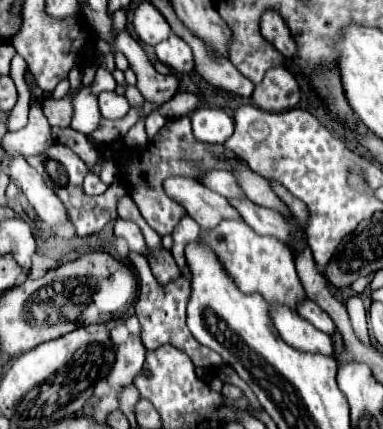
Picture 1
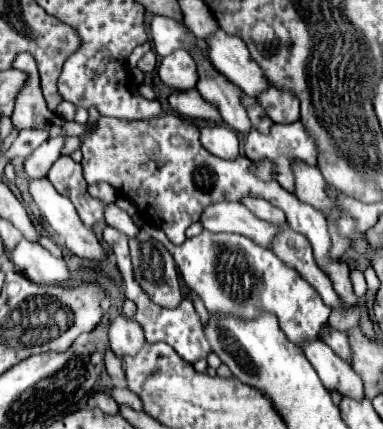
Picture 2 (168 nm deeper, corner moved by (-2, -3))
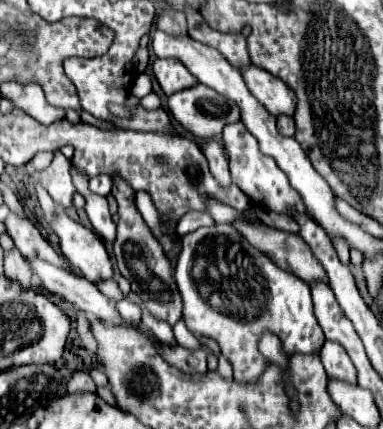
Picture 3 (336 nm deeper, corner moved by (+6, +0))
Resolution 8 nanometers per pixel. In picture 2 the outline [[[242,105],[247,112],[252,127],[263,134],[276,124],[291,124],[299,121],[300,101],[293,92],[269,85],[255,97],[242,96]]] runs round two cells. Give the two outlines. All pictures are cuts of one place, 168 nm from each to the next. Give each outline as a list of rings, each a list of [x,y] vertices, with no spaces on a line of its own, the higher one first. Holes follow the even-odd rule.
[[[269,85],[255,96],[255,100],[276,124],[291,124],[301,118],[299,98],[289,90]]]
[[[243,95],[241,102],[245,108],[245,112],[247,112],[252,127],[257,128],[257,130],[260,130],[263,134],[269,132],[270,127],[272,127],[275,122],[272,122],[272,120],[266,116],[266,113],[264,113],[264,110],[258,105],[255,97]]]

